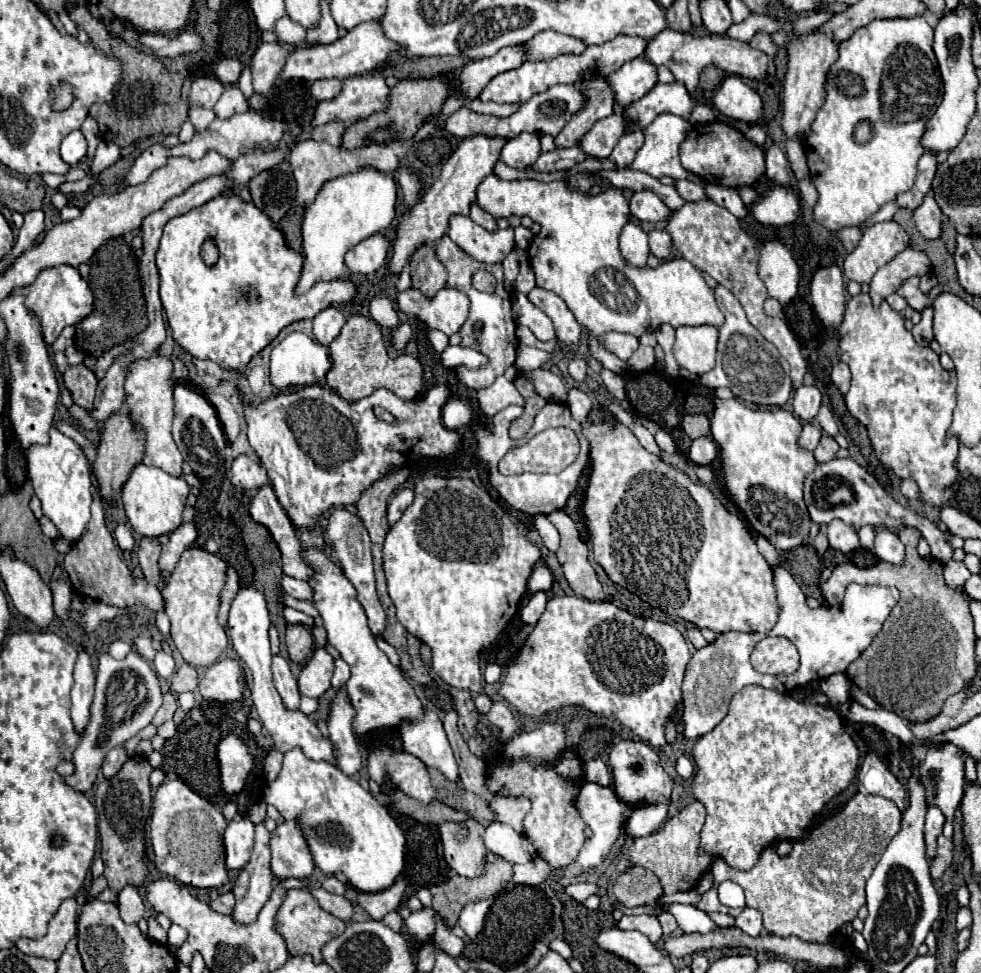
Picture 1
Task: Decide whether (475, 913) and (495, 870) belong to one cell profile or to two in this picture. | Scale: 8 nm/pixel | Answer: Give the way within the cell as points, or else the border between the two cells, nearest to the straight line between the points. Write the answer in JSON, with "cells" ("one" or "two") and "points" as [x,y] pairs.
{"cells":"two","points":[[457,925],[459,915],[461,914],[461,911],[464,909],[465,905],[471,904],[472,902],[479,902],[480,900],[492,900]]}

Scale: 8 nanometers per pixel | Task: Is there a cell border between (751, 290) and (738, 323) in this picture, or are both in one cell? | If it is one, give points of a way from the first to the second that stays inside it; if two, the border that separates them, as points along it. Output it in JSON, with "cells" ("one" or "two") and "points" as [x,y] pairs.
{"cells":"two","points":[[718,285],[725,286],[738,298],[748,320],[768,342],[776,346],[778,352],[788,361],[789,375],[792,382]]}

